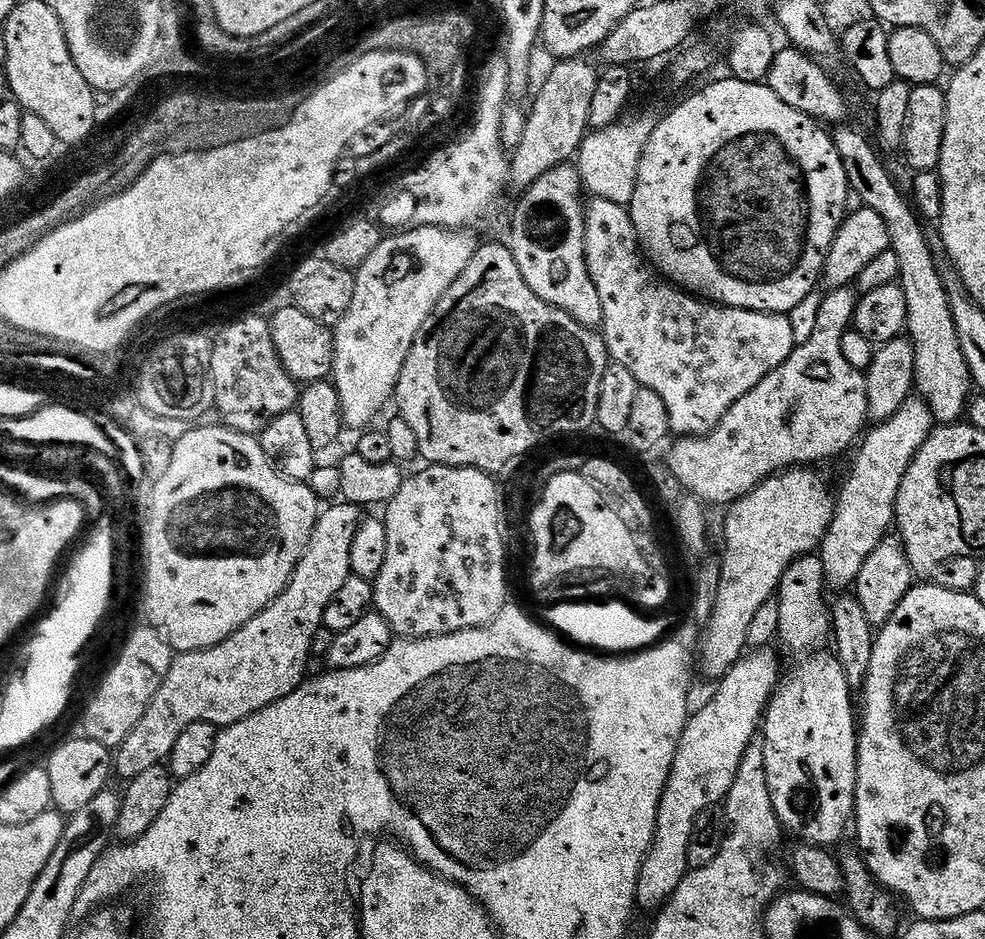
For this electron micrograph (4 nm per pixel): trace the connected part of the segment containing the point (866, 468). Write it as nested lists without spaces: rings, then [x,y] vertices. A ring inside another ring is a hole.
[[[912,407],[901,408],[891,419],[883,421],[876,430],[870,430],[865,435],[852,470],[839,496],[836,496],[831,526],[818,549],[822,570],[834,588],[851,587],[866,559],[887,537],[887,530],[891,529],[895,519],[897,492],[902,478],[918,450],[933,435],[931,411]]]

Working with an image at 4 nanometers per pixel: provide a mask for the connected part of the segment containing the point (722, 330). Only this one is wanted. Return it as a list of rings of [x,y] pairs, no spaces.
[[[600,220],[597,224],[592,222],[587,225],[585,262],[588,264],[588,279],[601,299],[604,344],[612,355],[611,363],[615,367],[626,369],[641,389],[662,398],[669,429],[675,435],[677,432],[677,437],[707,437],[742,397],[750,394],[750,390],[754,390],[754,386],[758,386],[762,378],[778,370],[778,366],[782,366],[790,358],[794,350],[792,324],[788,321],[791,319],[784,314],[753,314],[725,310],[720,306],[699,308],[692,304],[691,295],[688,297],[680,293],[683,291],[679,287],[659,284],[655,280],[657,277],[647,267],[644,269],[640,265],[640,256],[642,260],[642,252],[631,223],[607,224]]]

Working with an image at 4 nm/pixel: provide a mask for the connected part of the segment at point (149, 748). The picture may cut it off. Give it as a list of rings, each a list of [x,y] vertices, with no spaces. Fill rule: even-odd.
[[[336,502],[319,513],[316,518],[316,529],[312,541],[298,562],[292,579],[284,593],[269,608],[264,609],[244,628],[239,628],[231,638],[217,648],[206,652],[189,652],[181,655],[166,674],[154,702],[146,710],[146,714],[138,722],[123,744],[114,752],[114,772],[124,782],[138,778],[140,774],[152,767],[161,767],[171,757],[178,738],[191,725],[207,724],[209,727],[223,730],[231,728],[240,721],[247,720],[272,704],[285,700],[301,687],[304,671],[308,668],[308,656],[313,655],[312,643],[321,635],[326,606],[334,602],[334,594],[342,590],[342,586],[352,576],[350,566],[350,546],[354,546],[354,538],[362,523],[362,516],[353,505],[347,502]]]

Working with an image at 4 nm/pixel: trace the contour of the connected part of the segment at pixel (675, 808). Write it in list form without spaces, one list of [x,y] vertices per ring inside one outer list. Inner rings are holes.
[[[771,647],[763,648],[737,660],[723,673],[721,680],[724,681],[717,686],[712,701],[701,712],[691,713],[678,742],[674,766],[658,806],[652,849],[644,859],[636,883],[636,903],[640,908],[663,909],[685,876],[689,875],[690,838],[701,823],[700,815],[710,811],[715,804],[716,807],[723,805],[730,786],[734,786],[734,778],[746,750],[761,731],[772,693],[781,683],[780,660],[772,651]]]

